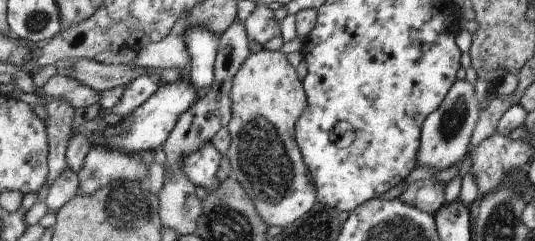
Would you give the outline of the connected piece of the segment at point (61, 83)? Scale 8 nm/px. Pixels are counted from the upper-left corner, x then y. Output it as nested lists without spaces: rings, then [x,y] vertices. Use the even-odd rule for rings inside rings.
[[[58,72],[50,76],[42,89],[46,96],[53,99],[55,97],[64,98],[73,108],[92,107],[92,105],[99,104],[99,92],[70,79],[64,73]]]

